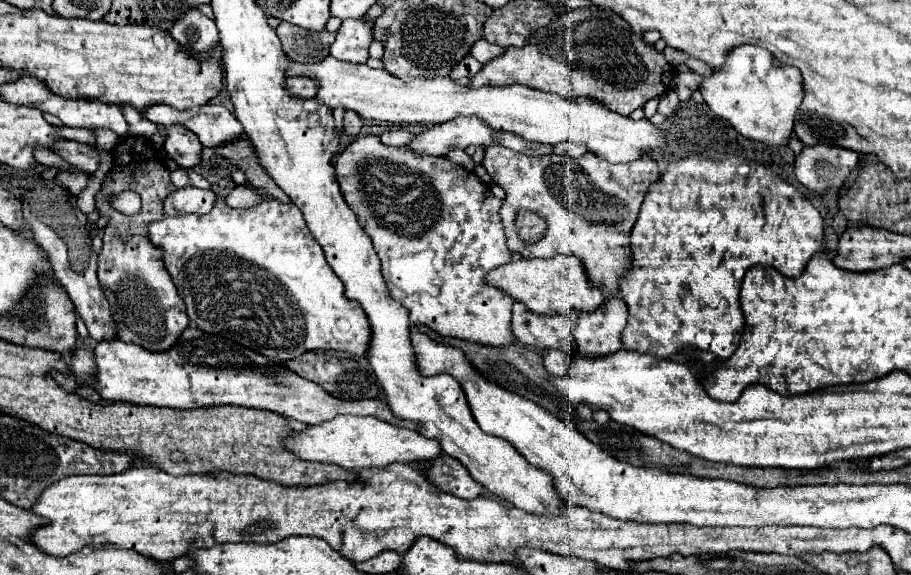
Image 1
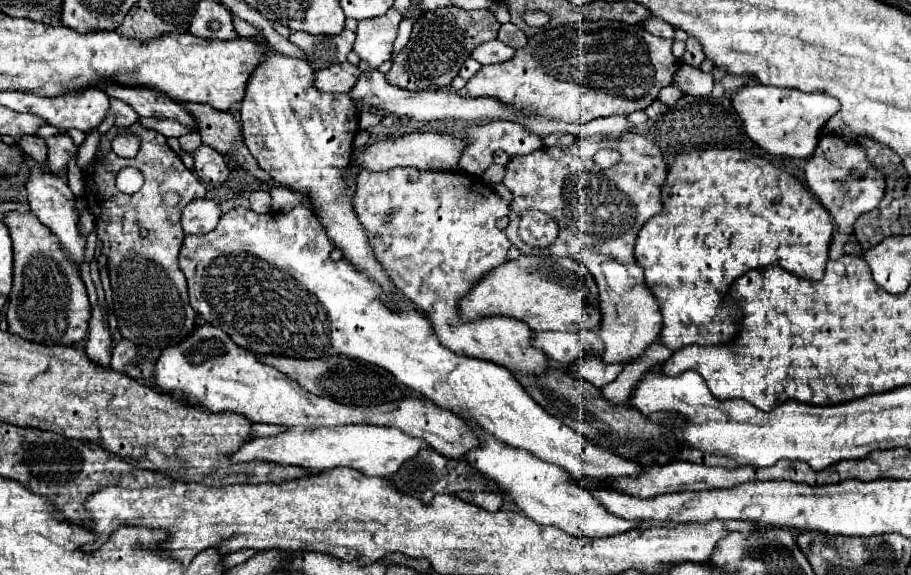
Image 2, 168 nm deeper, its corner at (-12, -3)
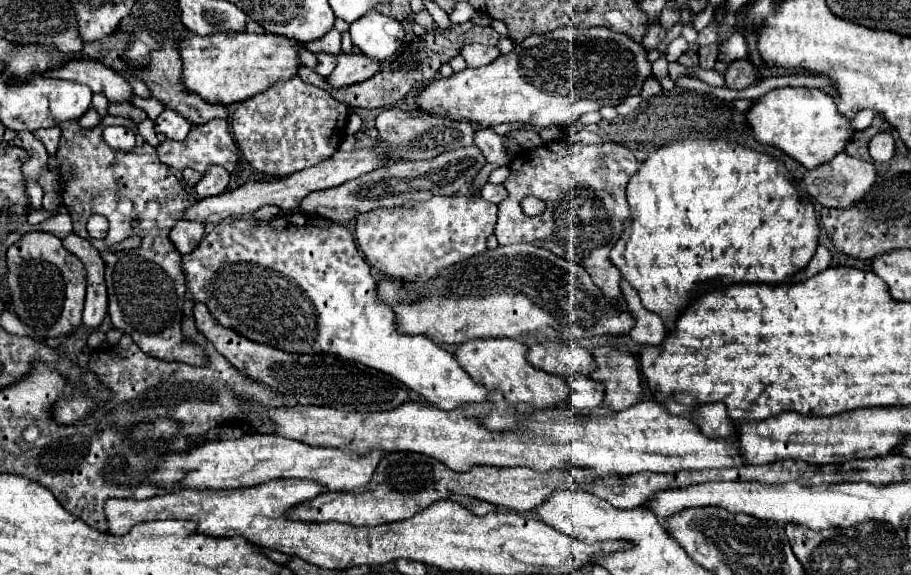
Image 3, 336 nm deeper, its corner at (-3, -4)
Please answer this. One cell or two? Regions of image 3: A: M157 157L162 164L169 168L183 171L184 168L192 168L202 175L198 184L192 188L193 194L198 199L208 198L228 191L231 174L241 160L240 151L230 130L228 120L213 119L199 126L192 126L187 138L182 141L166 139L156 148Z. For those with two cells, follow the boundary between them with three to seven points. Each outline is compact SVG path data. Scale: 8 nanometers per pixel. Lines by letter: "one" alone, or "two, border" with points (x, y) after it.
A: two, border (231, 173), (224, 167), (212, 165), (205, 173), (201, 174)

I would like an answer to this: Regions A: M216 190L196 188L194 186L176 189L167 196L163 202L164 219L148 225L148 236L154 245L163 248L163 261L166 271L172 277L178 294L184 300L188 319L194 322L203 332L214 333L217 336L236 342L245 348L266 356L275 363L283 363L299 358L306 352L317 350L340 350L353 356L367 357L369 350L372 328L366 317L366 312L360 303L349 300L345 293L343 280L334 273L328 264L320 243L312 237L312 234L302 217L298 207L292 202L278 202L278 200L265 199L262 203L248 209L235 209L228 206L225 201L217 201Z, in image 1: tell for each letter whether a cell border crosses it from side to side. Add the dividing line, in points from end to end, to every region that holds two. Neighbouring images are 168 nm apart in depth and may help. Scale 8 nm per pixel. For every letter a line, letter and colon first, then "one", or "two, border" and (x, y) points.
A: two, border (217, 201), (210, 211), (201, 215), (182, 213), (175, 216), (165, 216)

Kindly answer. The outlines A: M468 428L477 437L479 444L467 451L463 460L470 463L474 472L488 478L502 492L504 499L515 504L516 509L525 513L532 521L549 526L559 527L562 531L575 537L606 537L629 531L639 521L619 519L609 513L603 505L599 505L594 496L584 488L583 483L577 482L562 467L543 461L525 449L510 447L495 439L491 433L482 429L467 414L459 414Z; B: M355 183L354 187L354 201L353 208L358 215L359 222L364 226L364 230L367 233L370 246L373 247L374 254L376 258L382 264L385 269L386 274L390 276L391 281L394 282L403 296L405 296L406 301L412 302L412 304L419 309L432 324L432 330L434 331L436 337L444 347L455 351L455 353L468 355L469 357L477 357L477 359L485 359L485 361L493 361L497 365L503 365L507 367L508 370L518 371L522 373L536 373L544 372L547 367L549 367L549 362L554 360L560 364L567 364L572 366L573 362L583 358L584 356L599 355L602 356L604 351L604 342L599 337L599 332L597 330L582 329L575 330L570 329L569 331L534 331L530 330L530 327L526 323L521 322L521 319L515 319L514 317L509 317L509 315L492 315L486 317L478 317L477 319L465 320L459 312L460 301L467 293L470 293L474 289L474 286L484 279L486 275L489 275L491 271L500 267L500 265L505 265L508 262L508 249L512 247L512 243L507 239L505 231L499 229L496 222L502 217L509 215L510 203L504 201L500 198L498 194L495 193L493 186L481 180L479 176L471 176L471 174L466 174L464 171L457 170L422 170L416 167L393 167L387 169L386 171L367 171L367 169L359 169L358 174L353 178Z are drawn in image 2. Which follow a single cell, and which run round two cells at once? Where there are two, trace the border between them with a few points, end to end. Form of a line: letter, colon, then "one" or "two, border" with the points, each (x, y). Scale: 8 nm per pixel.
A: one
B: two, border (531, 330), (531, 344), (535, 348), (539, 348), (549, 361)

